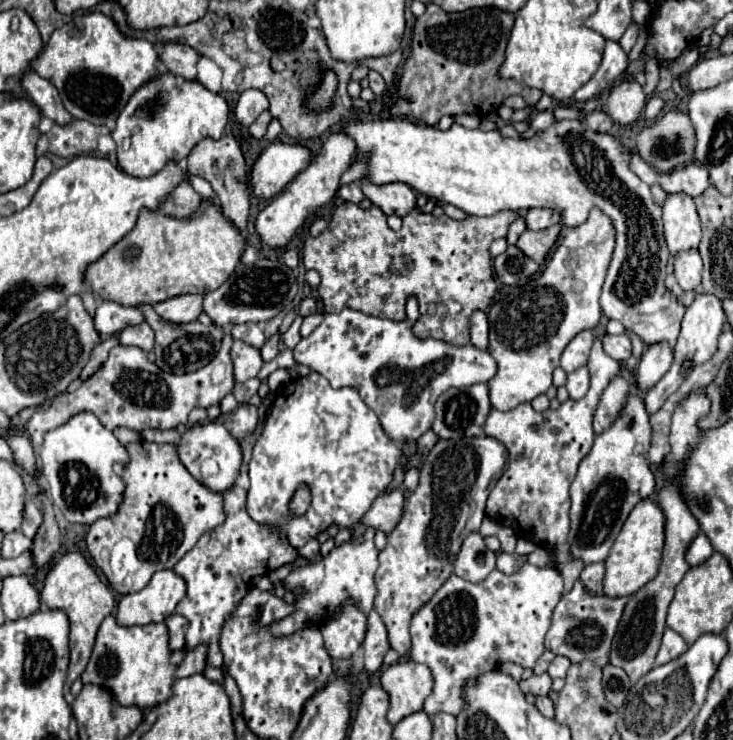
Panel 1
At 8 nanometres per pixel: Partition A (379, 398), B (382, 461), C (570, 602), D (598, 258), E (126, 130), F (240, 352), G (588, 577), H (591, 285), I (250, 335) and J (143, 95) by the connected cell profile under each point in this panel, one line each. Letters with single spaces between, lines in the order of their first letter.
A
B
C
D H
E J
F
G
I

